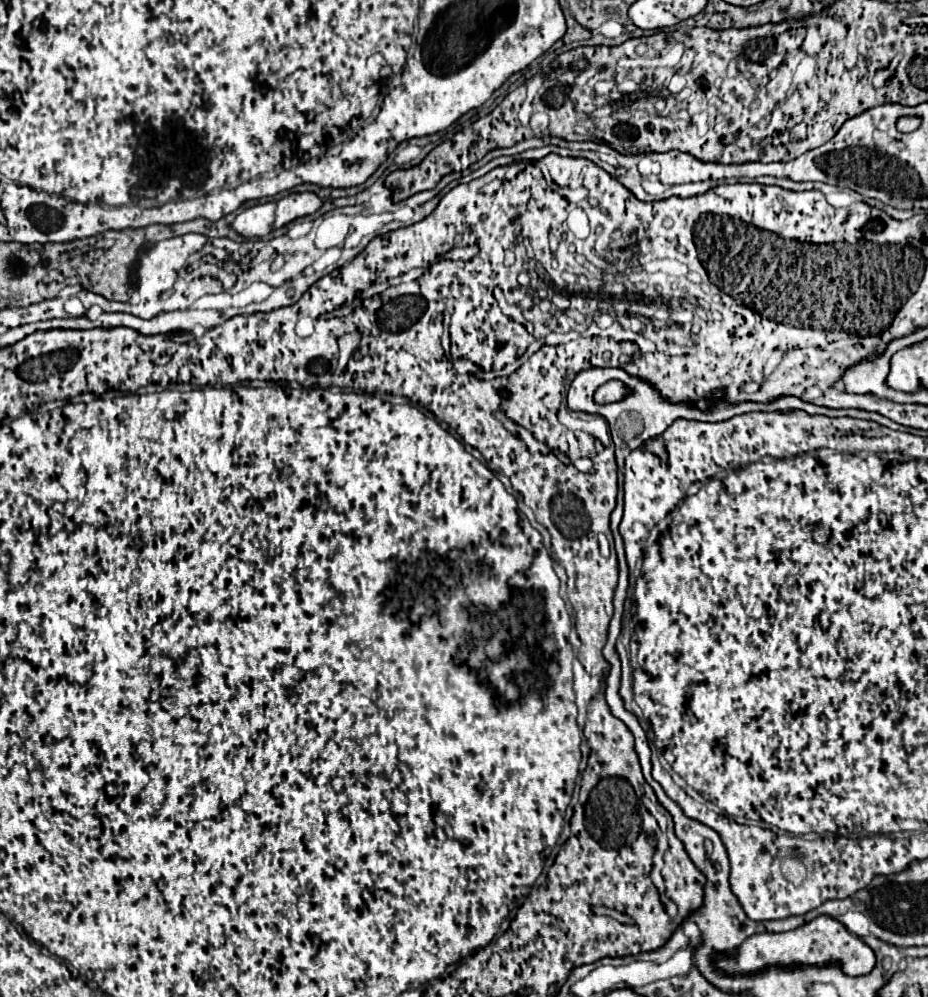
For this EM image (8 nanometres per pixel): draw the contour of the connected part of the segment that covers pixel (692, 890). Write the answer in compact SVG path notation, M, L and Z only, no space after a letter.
M667 831L669 849L665 851L662 876L667 883L667 893L671 901L679 907L677 925L703 903L703 887L705 887L705 875L691 863L683 843L677 839L677 835Z

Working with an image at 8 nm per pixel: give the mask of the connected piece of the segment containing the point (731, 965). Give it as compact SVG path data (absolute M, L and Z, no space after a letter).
M817 917L811 923L787 933L757 933L739 947L737 957L721 955L717 959L717 965L727 973L739 975L739 973L753 973L769 965L789 965L789 963L825 965L835 961L841 963L847 975L867 975L875 967L875 953L857 935L849 933L845 925L839 923L837 919Z

